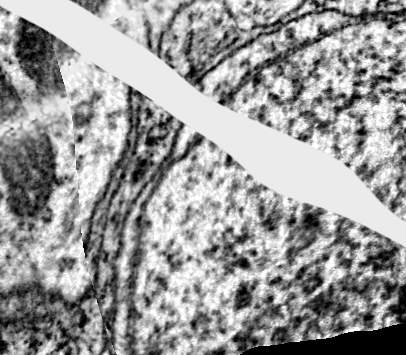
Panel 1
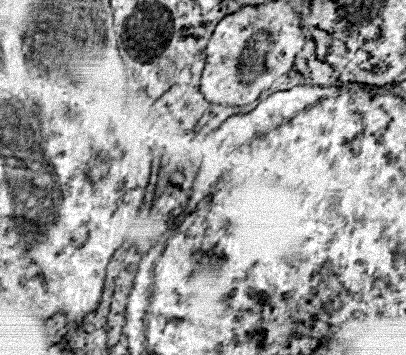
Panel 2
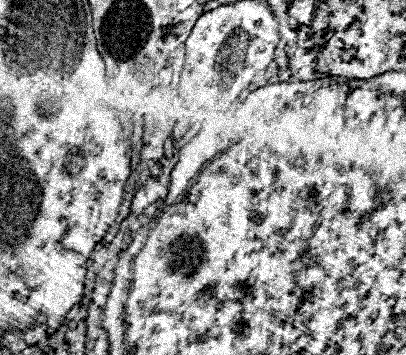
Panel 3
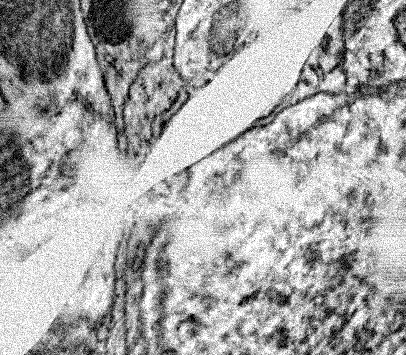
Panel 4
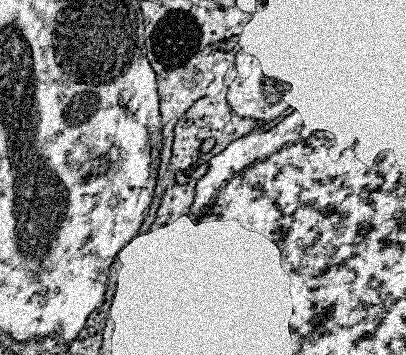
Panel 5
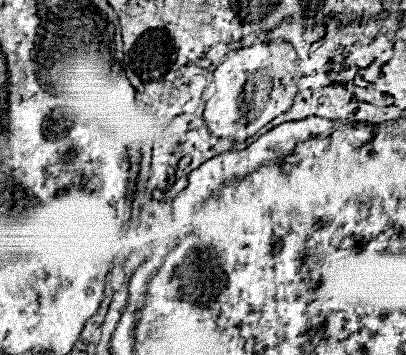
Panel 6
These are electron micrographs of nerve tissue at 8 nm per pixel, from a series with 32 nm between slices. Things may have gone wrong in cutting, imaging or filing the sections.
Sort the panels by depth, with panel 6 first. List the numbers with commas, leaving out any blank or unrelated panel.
6, 5, 3, 2, 4, 1

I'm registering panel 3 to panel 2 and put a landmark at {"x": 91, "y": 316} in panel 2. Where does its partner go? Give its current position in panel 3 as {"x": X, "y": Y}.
{"x": 72, "y": 310}

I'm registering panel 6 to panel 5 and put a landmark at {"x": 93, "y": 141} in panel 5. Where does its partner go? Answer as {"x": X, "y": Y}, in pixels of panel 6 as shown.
{"x": 70, "y": 155}

